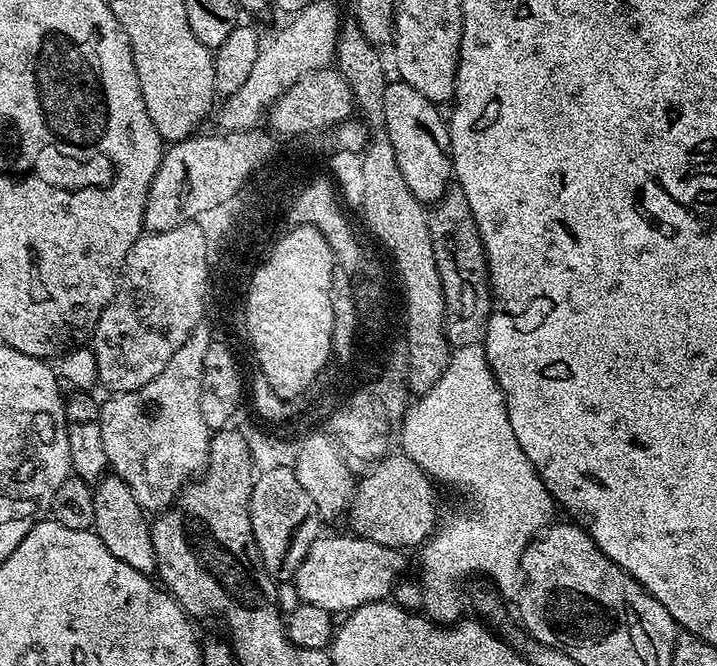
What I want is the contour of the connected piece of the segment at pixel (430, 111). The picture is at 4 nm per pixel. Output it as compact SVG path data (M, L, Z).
M402 79L393 81L384 85L384 127L388 130L390 146L394 146L394 158L398 158L398 170L402 170L402 179L410 186L414 198L435 202L442 198L454 176L448 120L426 94L414 90L414 86Z

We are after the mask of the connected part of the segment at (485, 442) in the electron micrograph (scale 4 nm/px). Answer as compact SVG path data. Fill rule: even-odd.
M471 343L470 346L451 351L446 370L438 378L438 382L409 403L399 443L403 455L417 462L428 476L437 481L456 482L466 496L464 508L450 513L445 519L443 517L419 549L418 583L423 592L423 615L436 624L445 626L459 621L464 612L458 598L458 586L462 578L468 577L472 572L492 578L502 593L515 595L521 581L522 554L530 540L553 523L552 515L558 512L558 505L534 470L533 463L523 453L522 446L518 446L518 438L514 435L506 410L504 392L489 368L483 343Z

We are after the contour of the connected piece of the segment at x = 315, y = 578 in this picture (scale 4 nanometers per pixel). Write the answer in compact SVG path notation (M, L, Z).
M322 534L315 540L314 545L310 546L306 558L303 559L292 579L301 603L321 606L333 614L347 614L354 609L361 608L362 605L387 599L391 595L399 578L404 574L402 572L406 566L405 556L407 555L399 549L381 546L378 542L372 542L370 539L355 534L347 535L328 536L328 534Z

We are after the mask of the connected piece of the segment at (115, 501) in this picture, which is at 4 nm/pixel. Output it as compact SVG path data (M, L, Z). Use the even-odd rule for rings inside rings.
M108 474L94 488L94 529L96 536L114 554L114 558L134 566L134 570L145 574L155 573L156 555L152 541L152 525L149 517L135 500L130 486L118 475Z

